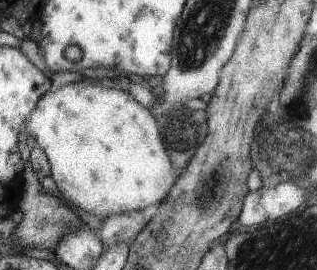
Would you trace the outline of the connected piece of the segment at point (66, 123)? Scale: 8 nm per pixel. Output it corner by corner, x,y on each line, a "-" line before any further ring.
68,84
54,92
46,91
46,93
38,98
38,101
34,104
34,107
30,110
29,115
25,119
24,124
26,125
26,134
32,135
37,145
44,151
49,161
49,176
53,179
54,185
56,185
62,200
64,199
67,202
66,205
68,205
70,209
80,209
80,211
86,211
86,213
98,215
98,217
101,218
129,211
138,212
144,209
144,207
148,207
148,205
160,203
166,197
167,191
177,180
177,172
174,170
171,159
160,139
155,116
151,114
149,109
139,104
136,99
124,90

